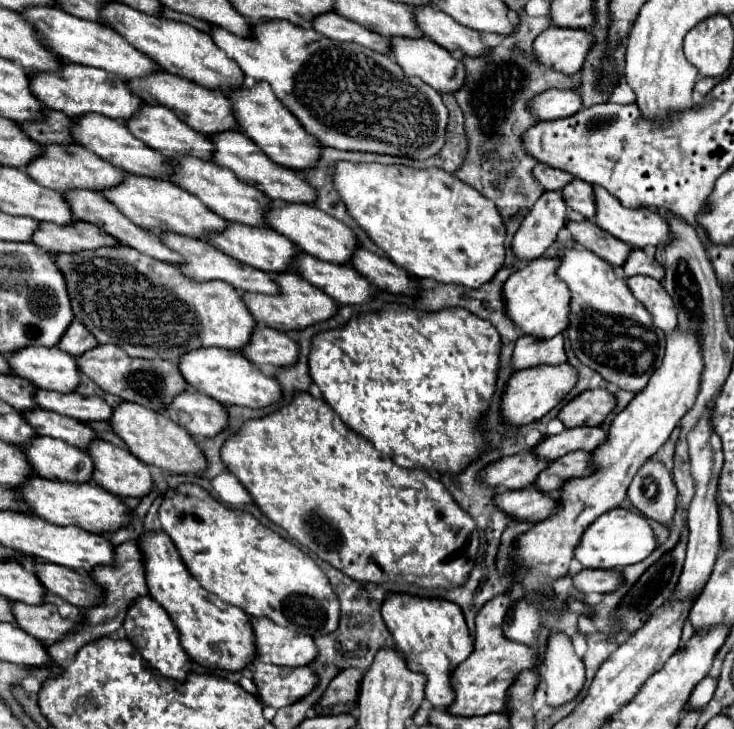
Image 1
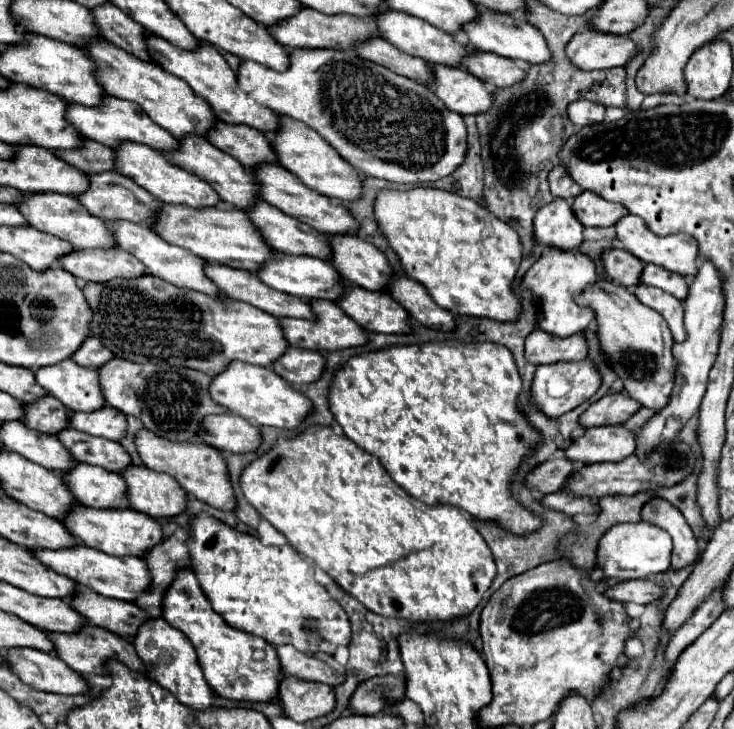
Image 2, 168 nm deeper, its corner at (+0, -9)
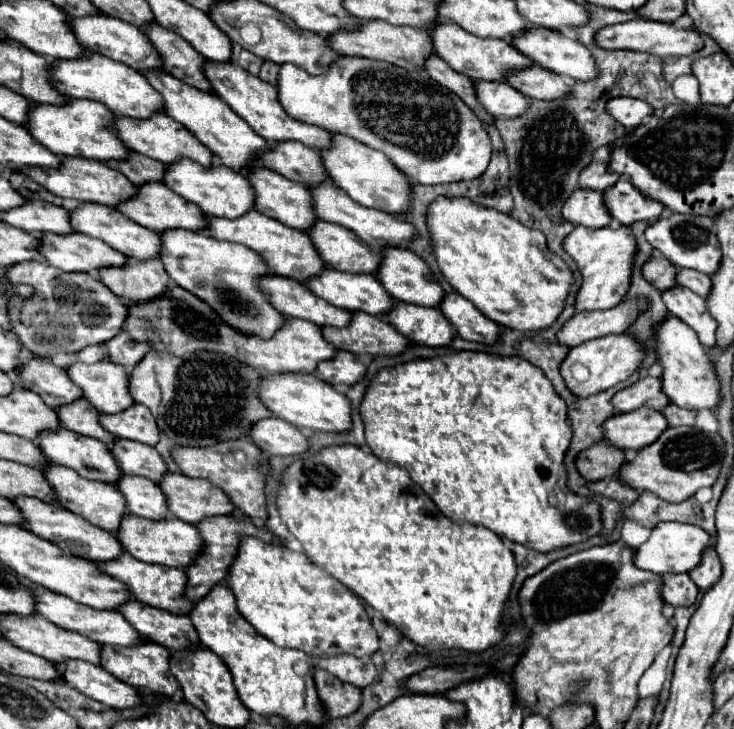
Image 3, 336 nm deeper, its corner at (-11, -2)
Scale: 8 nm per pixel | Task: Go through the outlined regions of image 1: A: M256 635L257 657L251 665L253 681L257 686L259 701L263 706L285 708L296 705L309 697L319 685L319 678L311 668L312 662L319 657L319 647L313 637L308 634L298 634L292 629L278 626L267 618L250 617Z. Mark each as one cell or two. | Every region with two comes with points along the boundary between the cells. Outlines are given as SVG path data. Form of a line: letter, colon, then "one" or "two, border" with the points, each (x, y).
A: two, border (257, 656), (261, 661), (277, 665), (310, 665)

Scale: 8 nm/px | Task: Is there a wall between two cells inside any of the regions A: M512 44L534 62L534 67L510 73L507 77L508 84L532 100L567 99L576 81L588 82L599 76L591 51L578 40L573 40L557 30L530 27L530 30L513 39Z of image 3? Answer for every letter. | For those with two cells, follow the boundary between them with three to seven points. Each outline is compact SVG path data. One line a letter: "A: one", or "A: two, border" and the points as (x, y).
A: two, border (534, 64), (537, 63), (546, 69), (569, 76), (575, 81)

